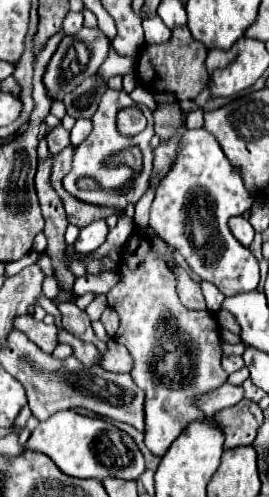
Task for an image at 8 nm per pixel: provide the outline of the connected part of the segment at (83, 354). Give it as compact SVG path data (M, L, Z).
M58 332L58 340L60 342L66 342L66 344L70 344L70 346L74 346L74 356L82 362L82 364L86 364L86 366L92 366L92 364L96 364L98 362L98 358L100 358L100 352L98 352L98 348L92 344L92 342L82 342L82 340L78 340L78 338L74 338L74 336L70 336L70 332Z

